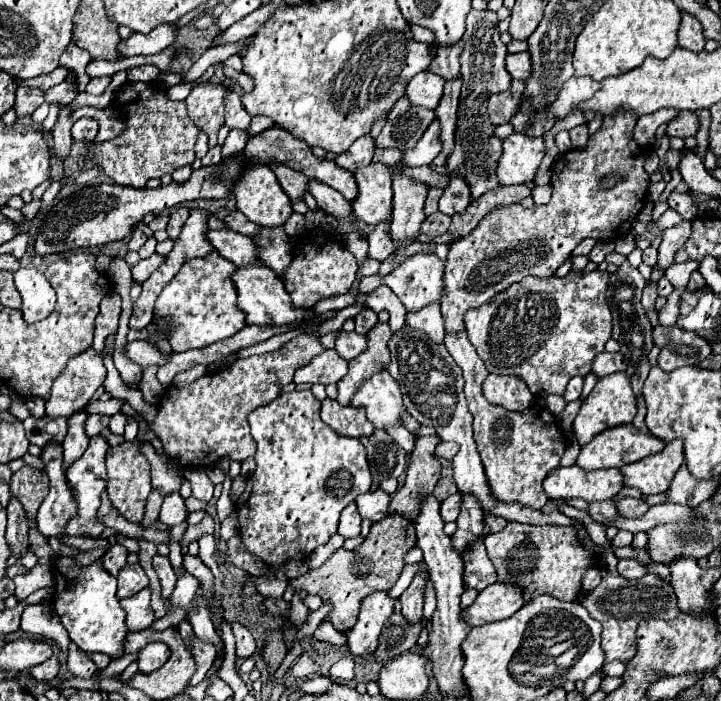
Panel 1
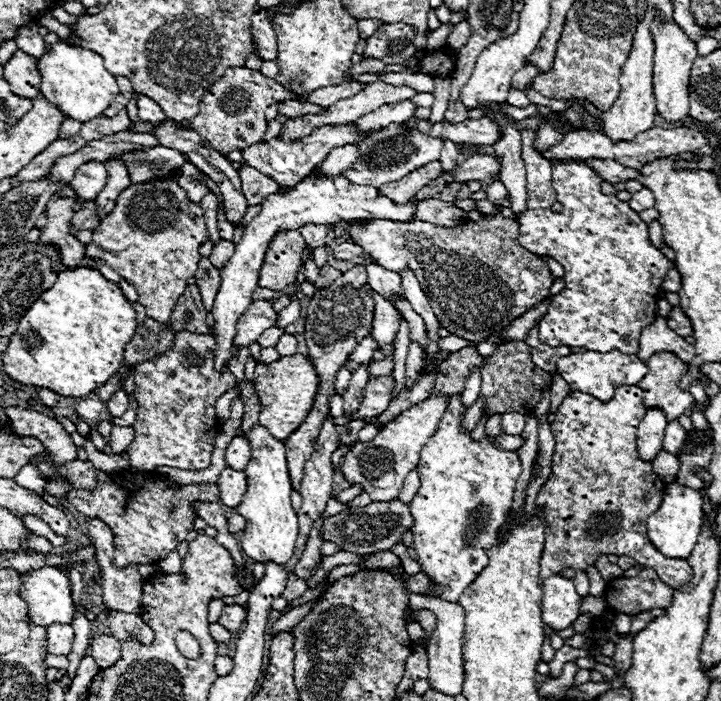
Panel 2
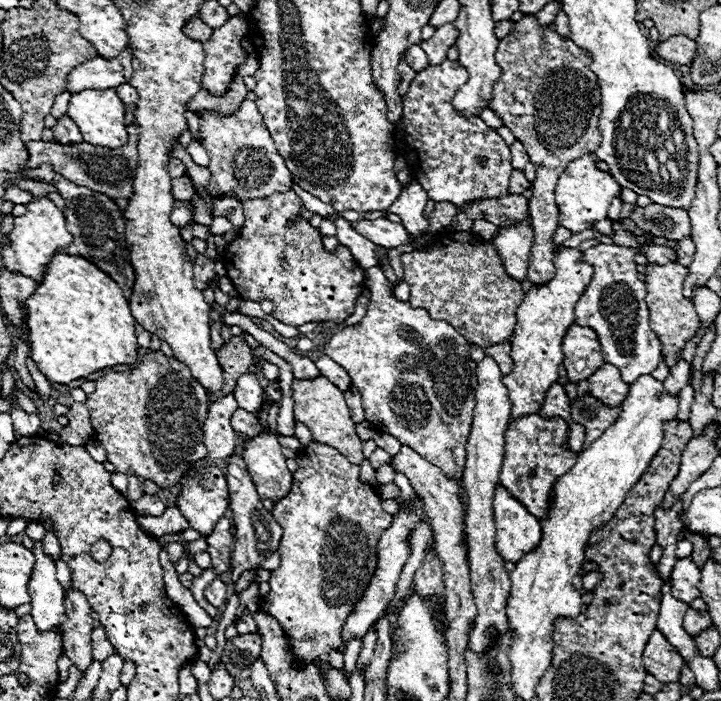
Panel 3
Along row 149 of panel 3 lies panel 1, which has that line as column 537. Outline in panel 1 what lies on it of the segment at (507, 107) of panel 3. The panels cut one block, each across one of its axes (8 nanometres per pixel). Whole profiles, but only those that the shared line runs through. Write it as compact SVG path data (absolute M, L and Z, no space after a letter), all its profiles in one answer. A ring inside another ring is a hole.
M508 522L504 530L488 534L484 538L484 544L488 558L498 572L498 580L522 588L526 602L540 594L552 594L558 600L574 602L582 588L584 574L600 564L600 558L580 544L578 532L572 526L532 526Z

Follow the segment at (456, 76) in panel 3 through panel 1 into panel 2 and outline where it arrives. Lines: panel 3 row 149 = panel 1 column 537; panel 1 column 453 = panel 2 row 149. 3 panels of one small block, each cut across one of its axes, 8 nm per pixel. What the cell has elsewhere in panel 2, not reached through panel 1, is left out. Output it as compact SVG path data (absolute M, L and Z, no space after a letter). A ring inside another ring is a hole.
M346 144L346 146L338 146L334 148L324 162L320 162L318 172L322 176L332 176L332 174L340 174L342 170L348 170L352 166L352 162L360 156L358 148L354 144Z

